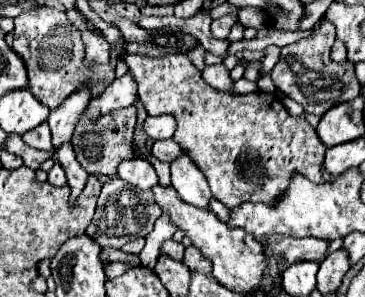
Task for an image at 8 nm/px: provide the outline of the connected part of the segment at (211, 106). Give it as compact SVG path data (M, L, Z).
M128 54L126 64L138 82L138 98L150 116L172 114L178 122L174 140L180 142L182 150L206 176L212 194L226 208L238 208L242 202L264 202L270 206L280 198L290 184L294 174L310 178L314 184L322 184L322 162L326 146L318 138L316 130L308 124L306 114L292 116L284 108L276 94L250 92L244 96L232 96L228 92L218 92L202 80L202 72L188 60L186 54L170 54L164 58L148 58L142 54Z

